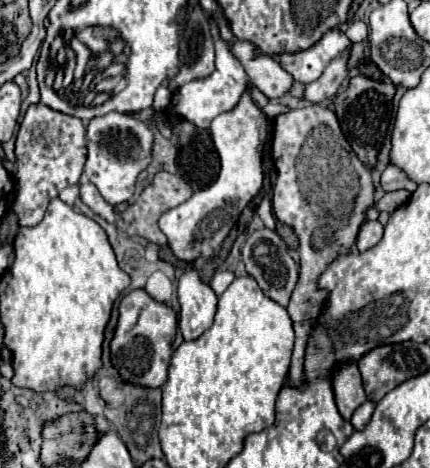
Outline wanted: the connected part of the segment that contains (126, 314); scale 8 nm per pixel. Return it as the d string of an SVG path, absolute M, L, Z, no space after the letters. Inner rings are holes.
M132 290L118 306L118 324L110 340L110 360L118 370L122 382L160 388L168 378L168 364L172 356L172 340L176 336L176 312L166 304L156 302L144 290Z

